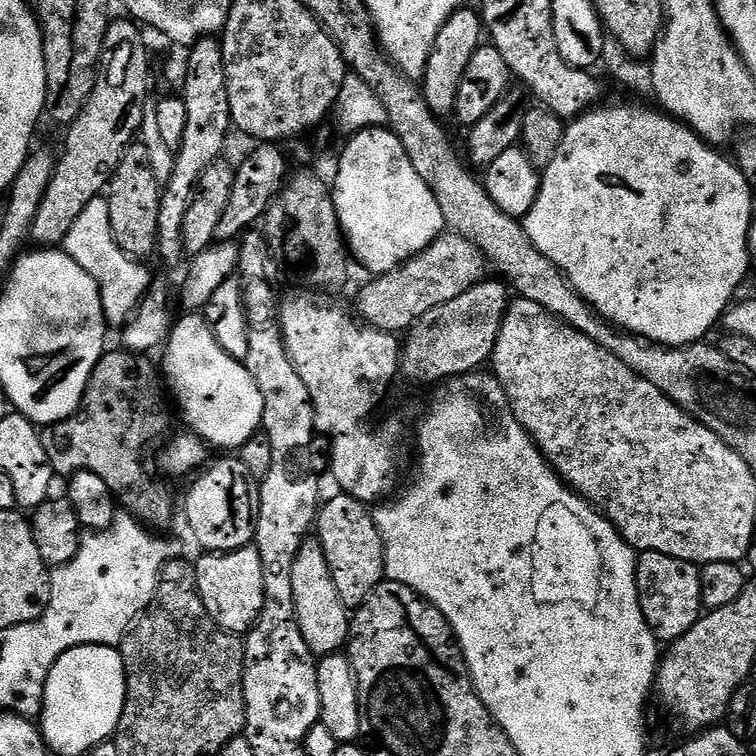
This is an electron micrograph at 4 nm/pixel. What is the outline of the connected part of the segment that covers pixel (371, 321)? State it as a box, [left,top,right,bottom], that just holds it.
[359,234,486,333]

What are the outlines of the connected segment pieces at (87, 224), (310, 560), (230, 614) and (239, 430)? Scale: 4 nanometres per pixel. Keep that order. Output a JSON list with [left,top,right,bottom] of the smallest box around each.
[[62,198,150,330],[292,538,350,658],[194,546,264,632],[162,314,264,450]]

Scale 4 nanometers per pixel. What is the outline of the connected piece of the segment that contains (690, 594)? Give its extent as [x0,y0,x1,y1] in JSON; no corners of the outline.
[636,552,700,642]

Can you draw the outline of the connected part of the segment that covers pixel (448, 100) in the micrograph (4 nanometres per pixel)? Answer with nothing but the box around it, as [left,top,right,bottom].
[422,6,486,118]

